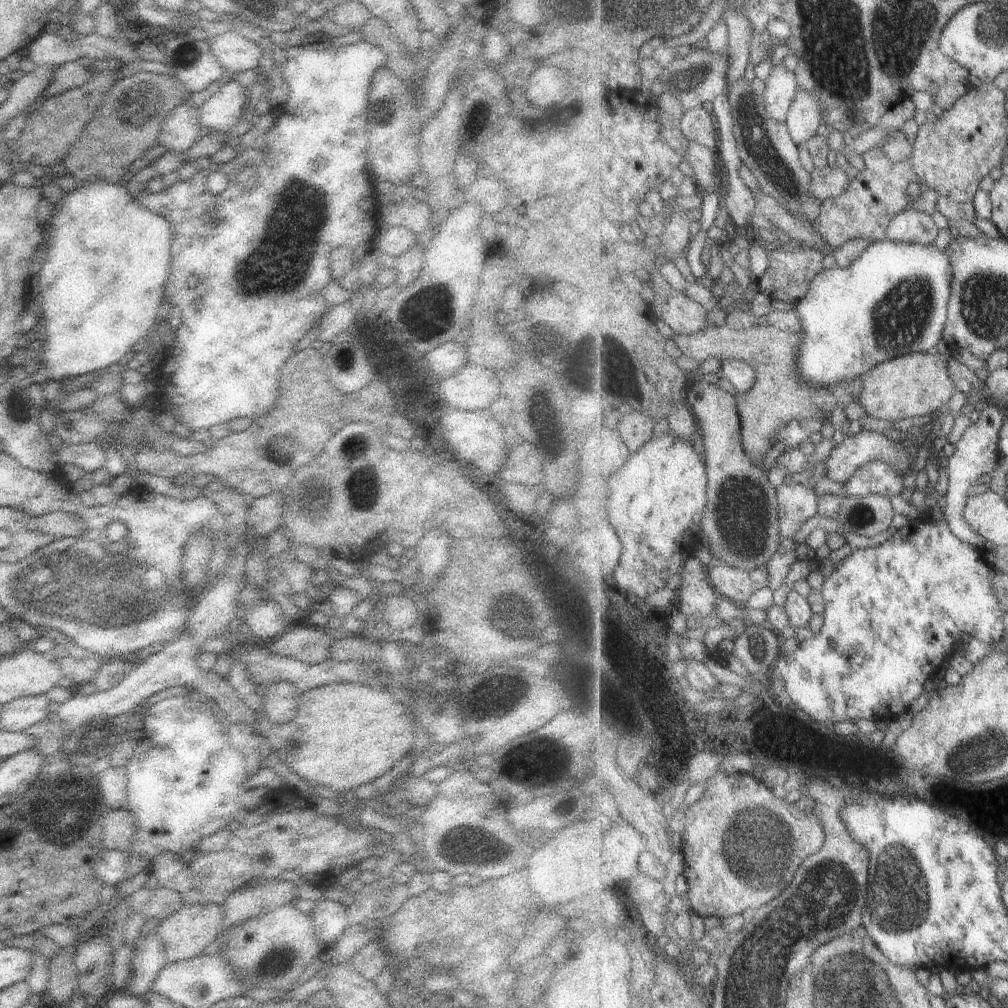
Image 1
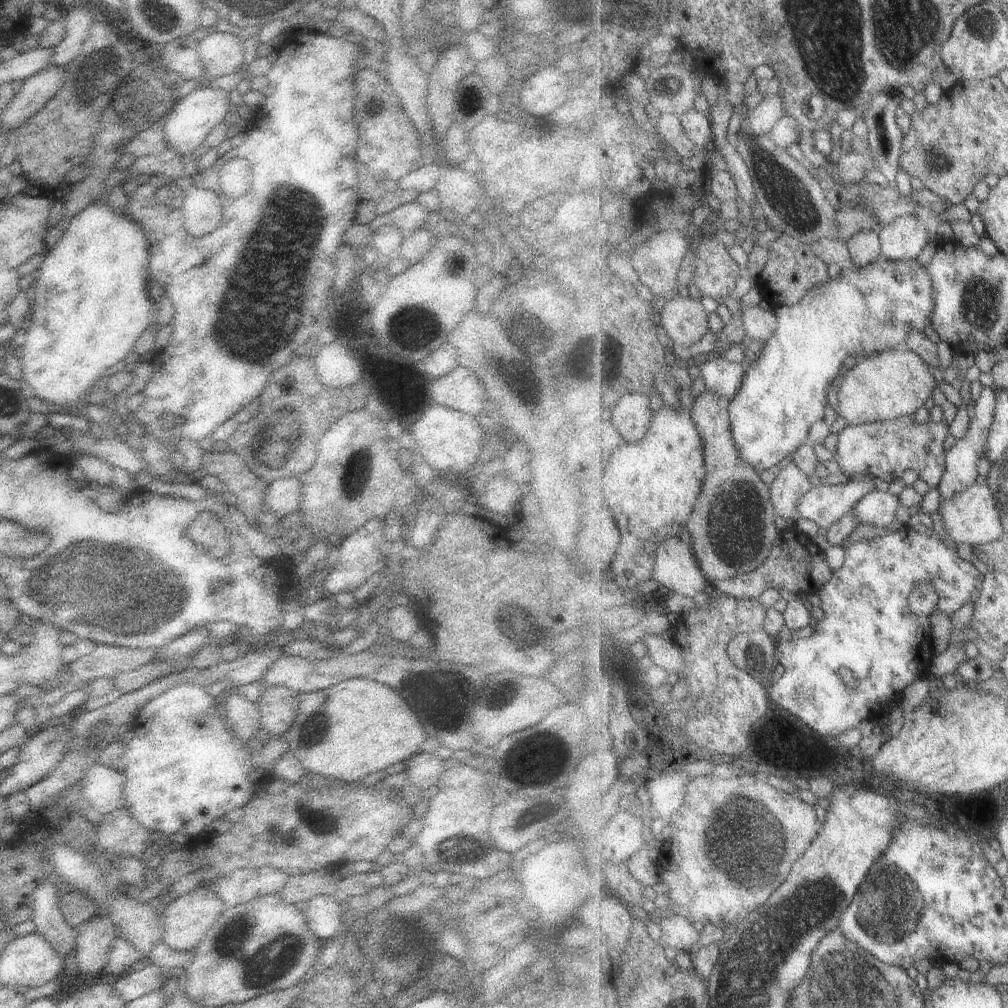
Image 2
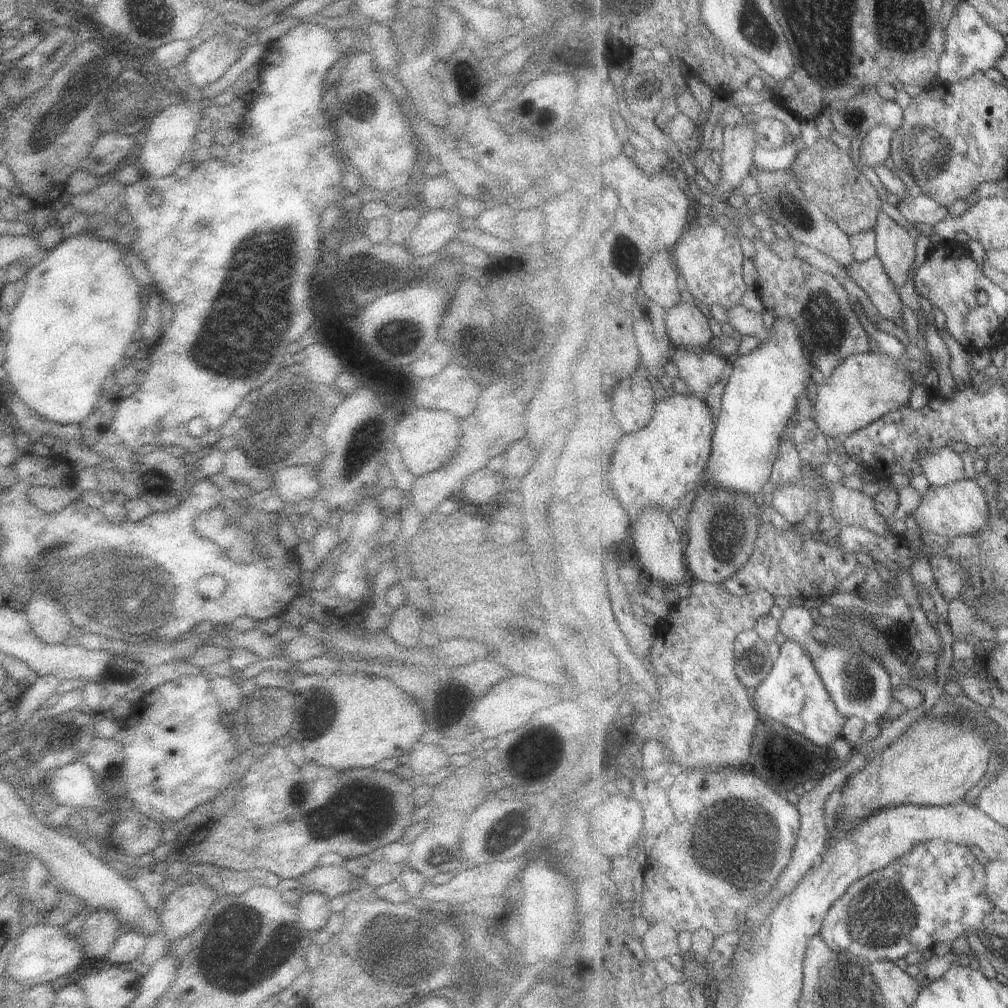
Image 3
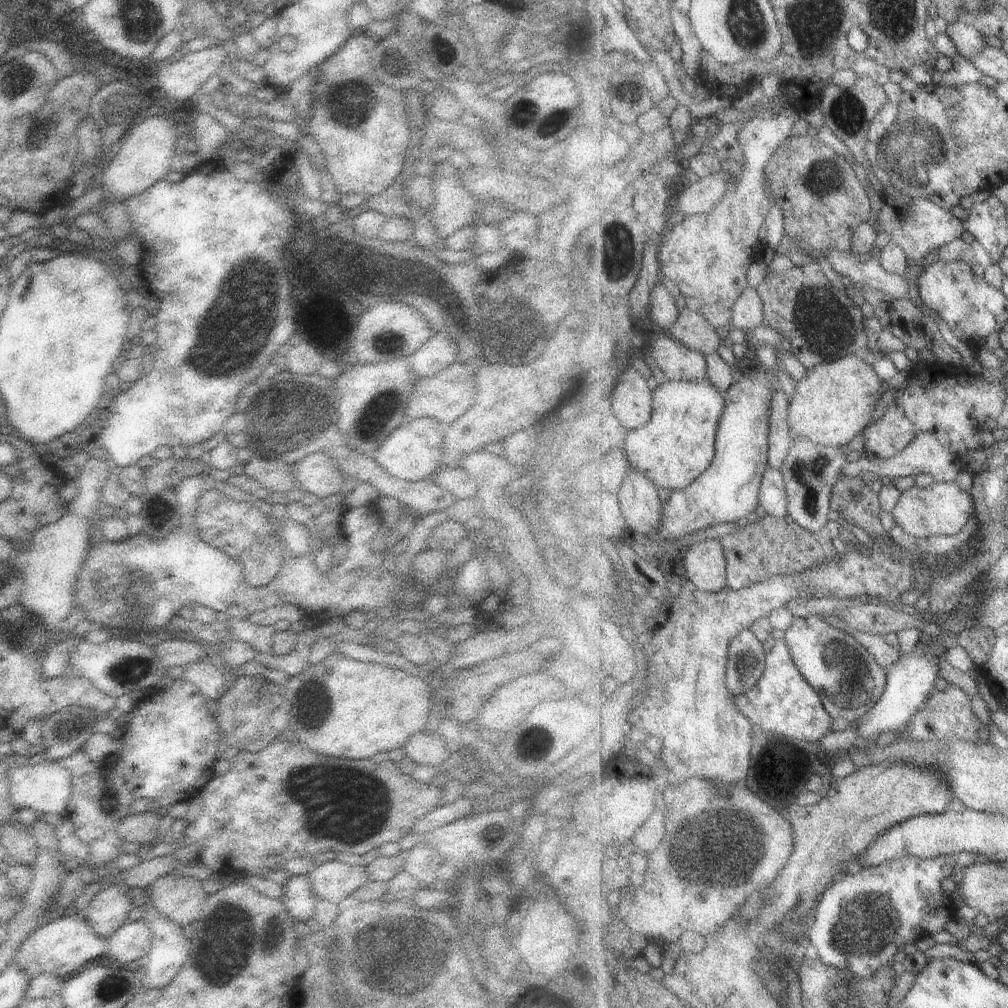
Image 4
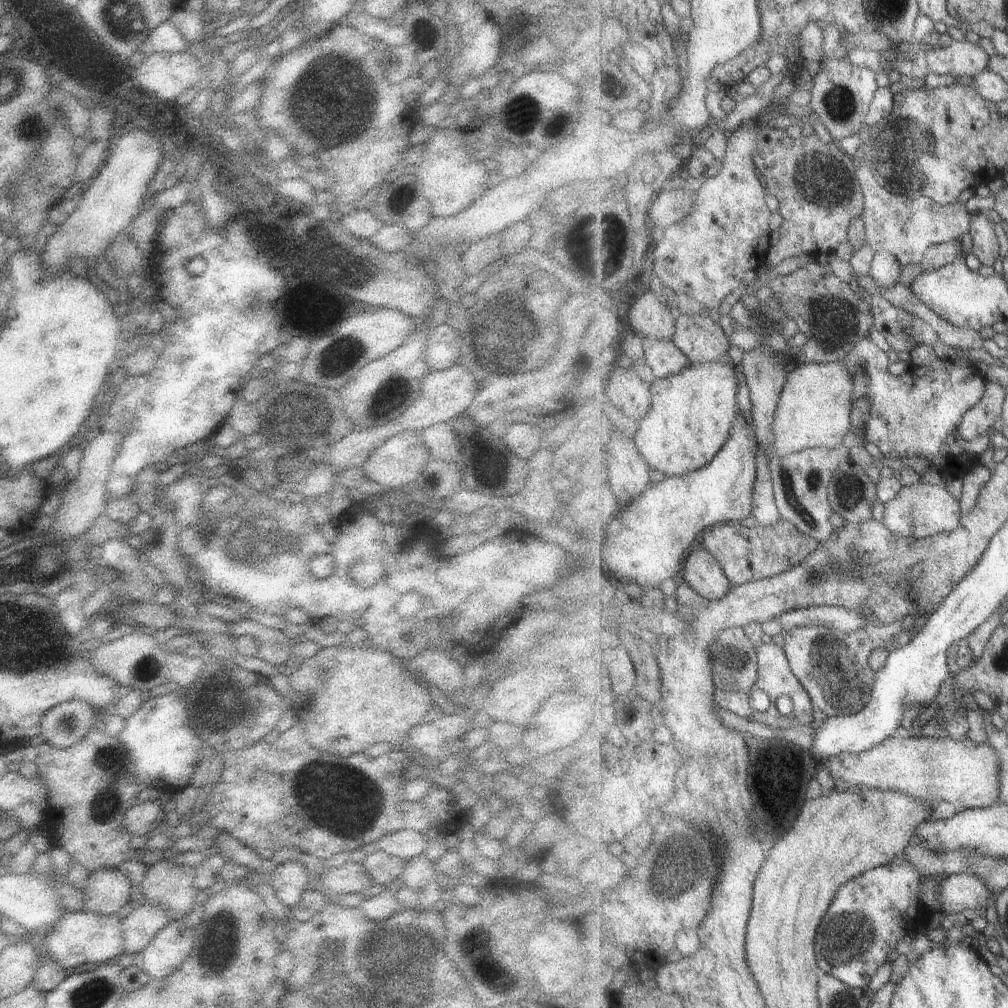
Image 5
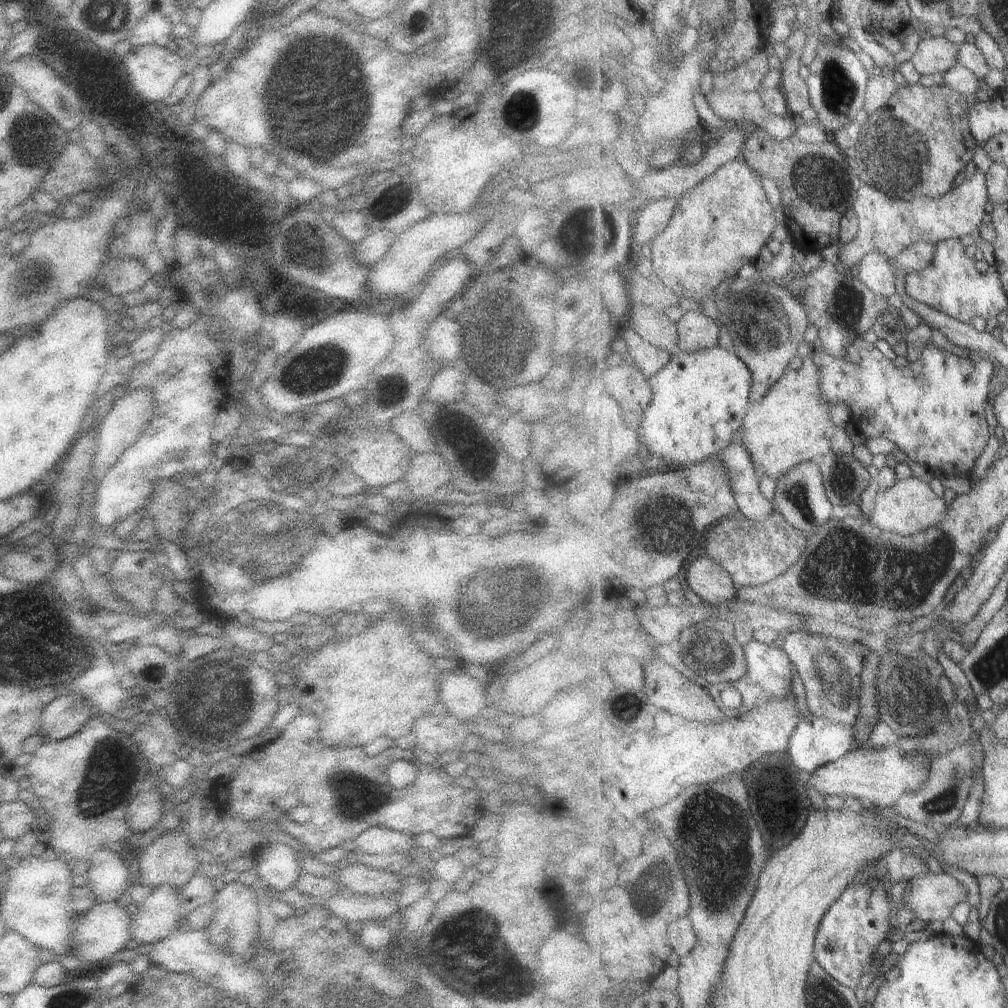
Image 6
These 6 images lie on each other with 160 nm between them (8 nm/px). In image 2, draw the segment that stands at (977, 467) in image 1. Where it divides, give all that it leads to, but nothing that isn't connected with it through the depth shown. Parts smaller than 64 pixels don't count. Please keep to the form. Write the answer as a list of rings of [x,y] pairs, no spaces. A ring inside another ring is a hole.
[[[991,386],[982,388],[979,398],[975,402],[975,415],[970,420],[970,427],[965,436],[959,438],[954,447],[946,452],[946,472],[938,489],[942,498],[953,498],[957,492],[969,488],[977,482],[977,460],[986,457],[987,438],[991,432],[991,424],[995,420],[995,408],[997,408],[997,391]]]

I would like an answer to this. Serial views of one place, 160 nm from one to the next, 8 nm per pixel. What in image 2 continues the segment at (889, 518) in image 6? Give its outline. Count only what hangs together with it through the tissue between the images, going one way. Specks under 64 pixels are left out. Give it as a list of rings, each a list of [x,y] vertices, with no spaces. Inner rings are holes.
[[[975,482],[969,488],[957,492],[953,498],[942,498],[938,510],[941,517],[941,526],[954,542],[980,546],[994,543],[1003,537],[1005,522],[999,512],[998,502],[989,486]]]

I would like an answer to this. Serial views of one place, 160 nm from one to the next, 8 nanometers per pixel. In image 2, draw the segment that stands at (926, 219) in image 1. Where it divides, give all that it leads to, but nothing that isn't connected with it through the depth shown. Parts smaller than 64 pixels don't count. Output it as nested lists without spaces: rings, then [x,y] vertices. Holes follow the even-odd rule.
[[[904,215],[880,229],[881,256],[887,260],[915,260],[929,244],[925,216]]]

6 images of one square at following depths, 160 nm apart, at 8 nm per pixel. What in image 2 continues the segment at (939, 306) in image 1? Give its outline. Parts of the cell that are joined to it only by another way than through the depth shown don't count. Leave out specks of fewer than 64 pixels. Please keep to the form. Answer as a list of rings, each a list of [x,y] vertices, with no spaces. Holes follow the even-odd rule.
[[[877,260],[857,270],[841,271],[835,279],[819,284],[801,302],[793,306],[777,307],[777,326],[755,362],[748,365],[743,384],[730,401],[731,434],[739,456],[757,472],[770,469],[803,447],[809,439],[811,426],[826,419],[827,390],[837,374],[843,370],[849,356],[867,357],[873,352],[897,349],[907,340],[910,328],[925,330],[935,306],[935,288],[927,270],[917,260]]]

